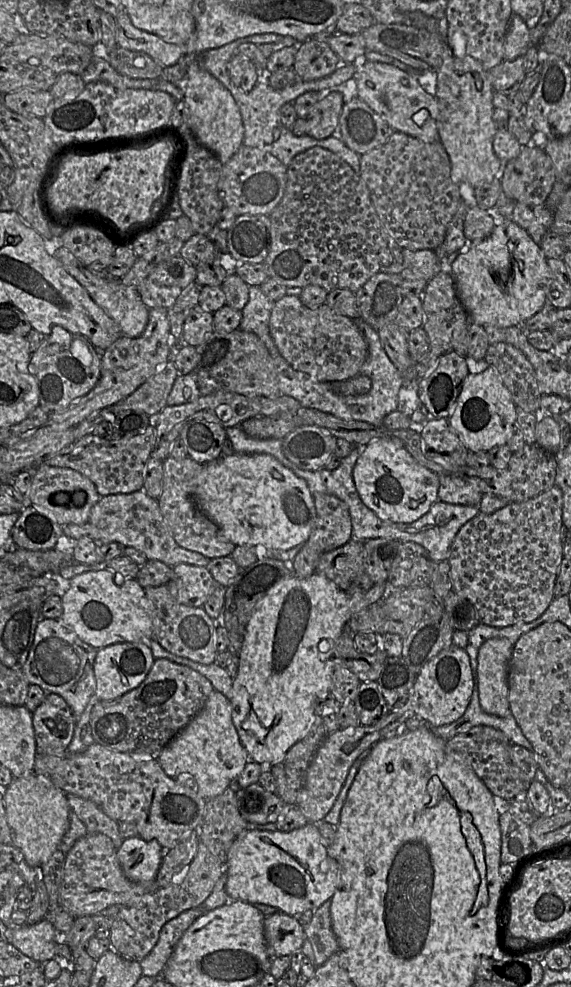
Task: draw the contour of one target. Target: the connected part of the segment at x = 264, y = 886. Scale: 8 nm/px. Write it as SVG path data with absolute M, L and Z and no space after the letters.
M308 822L290 832L247 829L231 845L224 872L230 900L265 904L288 915L315 910L331 900L338 888L340 869L327 853L317 824Z

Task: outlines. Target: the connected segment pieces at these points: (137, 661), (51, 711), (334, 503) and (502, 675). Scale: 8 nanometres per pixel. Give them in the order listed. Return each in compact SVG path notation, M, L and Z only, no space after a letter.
M121 642L97 650L94 661L95 695L100 701L114 700L137 688L146 678L155 657L142 642Z
M47 694L32 713L36 753L63 756L68 752L75 730L75 718L58 694Z
M319 494L313 498L316 513L314 527L290 564L292 574L297 578L308 578L316 573L323 554L343 546L352 539L352 524L347 505L333 495Z
M506 638L486 640L478 650L477 686L482 710L490 715L511 714L508 701L508 663L513 644Z

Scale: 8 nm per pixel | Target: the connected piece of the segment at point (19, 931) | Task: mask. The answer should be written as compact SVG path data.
M46 919L28 925L7 927L6 941L29 958L45 963L55 957L58 933Z

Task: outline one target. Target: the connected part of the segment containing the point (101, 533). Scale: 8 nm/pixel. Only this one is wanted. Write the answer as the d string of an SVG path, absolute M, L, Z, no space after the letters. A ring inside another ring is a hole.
M143 489L132 493L101 496L91 508L88 522L98 530L99 545L118 542L143 552L148 560L159 560L170 567L180 563L207 567L210 561L202 554L177 544L157 499L148 496Z

